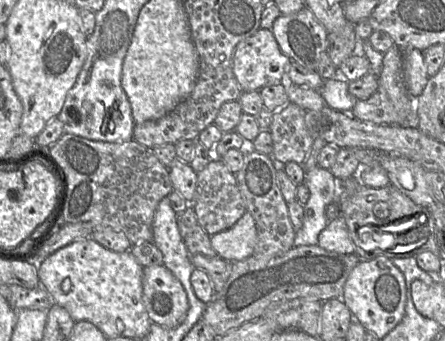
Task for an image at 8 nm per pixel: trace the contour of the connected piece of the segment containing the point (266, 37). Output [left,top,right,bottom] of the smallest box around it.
[233,28,291,92]

